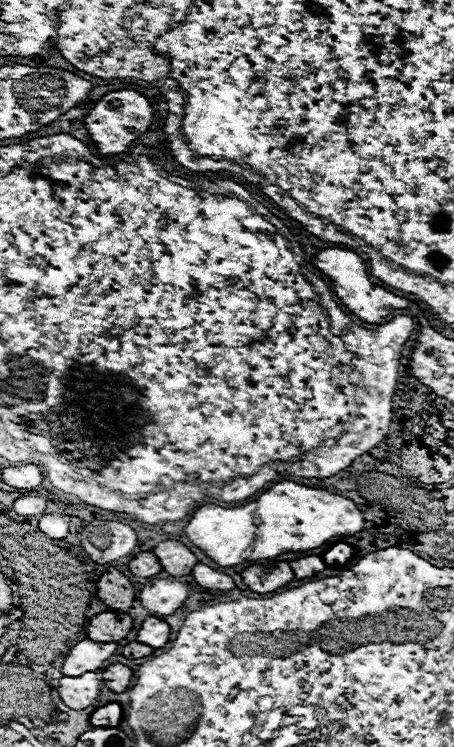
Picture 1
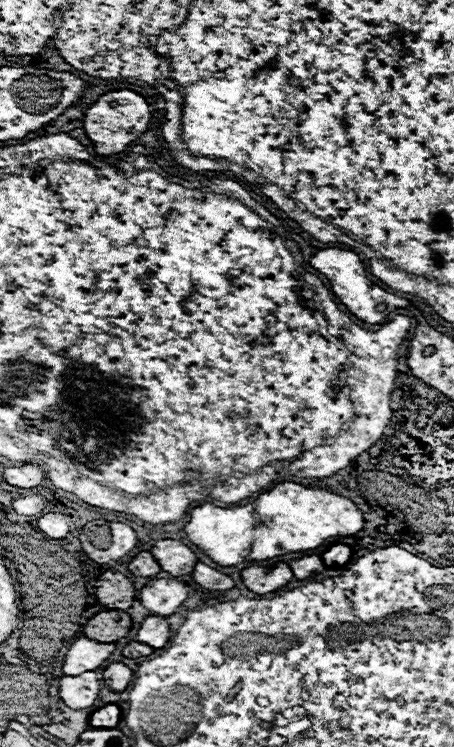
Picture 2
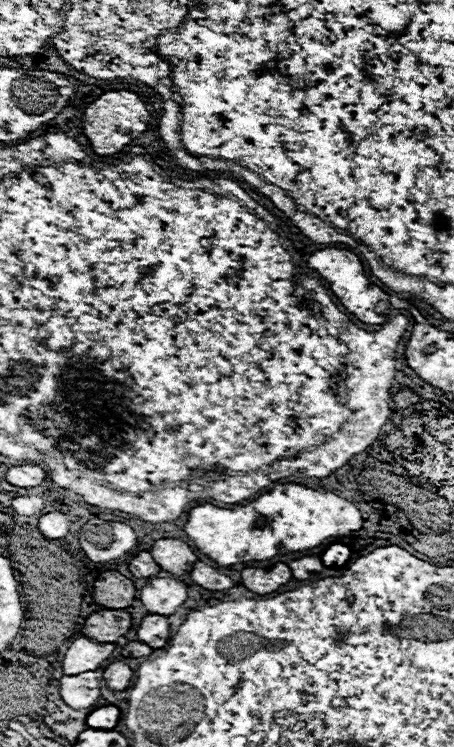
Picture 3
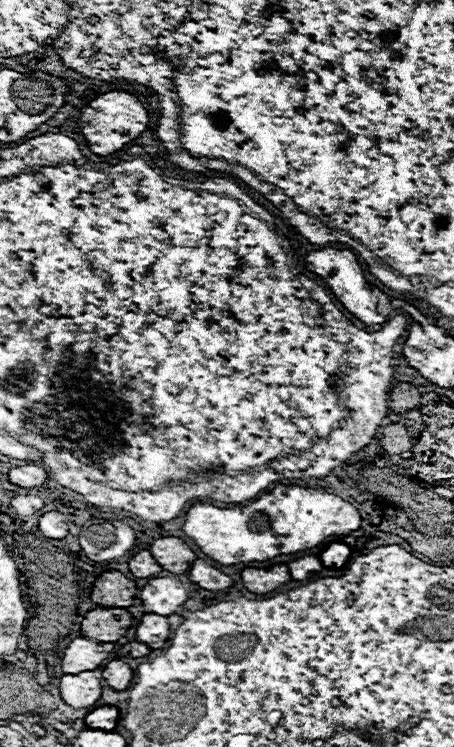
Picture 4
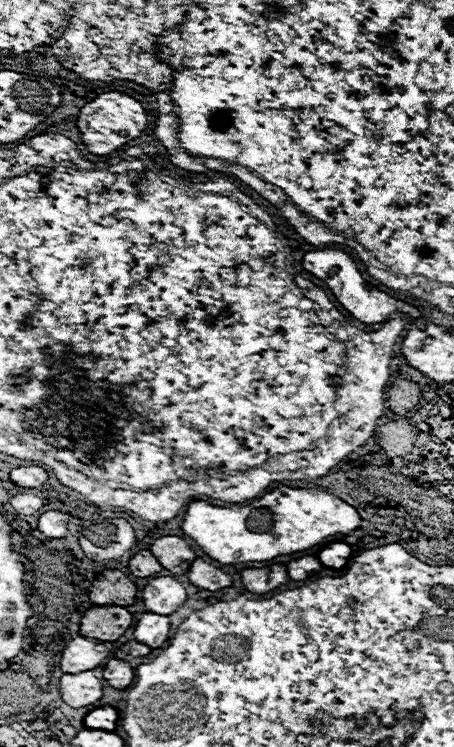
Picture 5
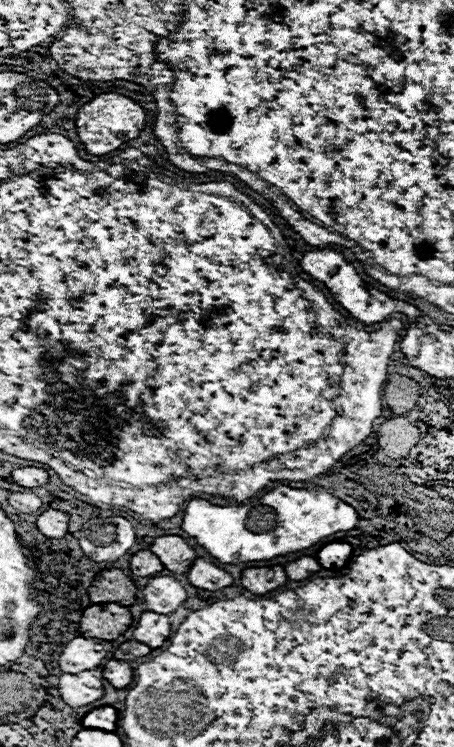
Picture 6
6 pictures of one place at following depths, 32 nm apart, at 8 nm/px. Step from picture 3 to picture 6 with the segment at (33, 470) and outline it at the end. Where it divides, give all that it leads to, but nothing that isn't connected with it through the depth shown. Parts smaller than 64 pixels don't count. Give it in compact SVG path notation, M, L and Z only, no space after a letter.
M26 466L26 468L16 468L12 470L12 482L16 482L18 486L24 488L36 488L48 482L48 472L44 468L36 468L36 466Z

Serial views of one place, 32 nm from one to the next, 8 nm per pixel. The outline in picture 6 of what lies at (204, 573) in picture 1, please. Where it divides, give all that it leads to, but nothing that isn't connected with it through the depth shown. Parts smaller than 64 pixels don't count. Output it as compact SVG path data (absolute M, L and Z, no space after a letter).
M196 558L188 570L188 580L192 586L196 588L202 588L202 590L220 590L220 588L226 588L226 586L232 586L232 576L224 570L220 570L218 566L214 564L208 564L206 560L202 558Z

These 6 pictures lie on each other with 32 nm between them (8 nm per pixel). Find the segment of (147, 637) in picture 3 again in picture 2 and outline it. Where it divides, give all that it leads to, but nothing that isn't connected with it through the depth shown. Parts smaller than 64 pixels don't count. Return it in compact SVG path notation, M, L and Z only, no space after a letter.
M148 616L144 618L140 630L138 630L138 642L148 644L152 648L164 648L170 640L170 628L168 622L160 616Z

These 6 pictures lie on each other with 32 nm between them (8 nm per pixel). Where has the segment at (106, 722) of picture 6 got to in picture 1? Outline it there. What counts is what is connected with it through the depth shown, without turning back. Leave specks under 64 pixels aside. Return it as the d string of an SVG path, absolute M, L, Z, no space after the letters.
M110 702L102 708L98 708L96 712L92 712L90 716L90 724L98 726L98 728L112 728L118 726L122 720L122 706L116 702Z

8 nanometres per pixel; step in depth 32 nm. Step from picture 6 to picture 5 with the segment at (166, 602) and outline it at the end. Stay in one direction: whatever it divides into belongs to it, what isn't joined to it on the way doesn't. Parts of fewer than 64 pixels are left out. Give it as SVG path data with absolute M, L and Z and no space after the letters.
M160 576L160 578L152 578L146 584L146 588L142 590L142 600L146 612L170 616L186 602L186 590L176 578Z

